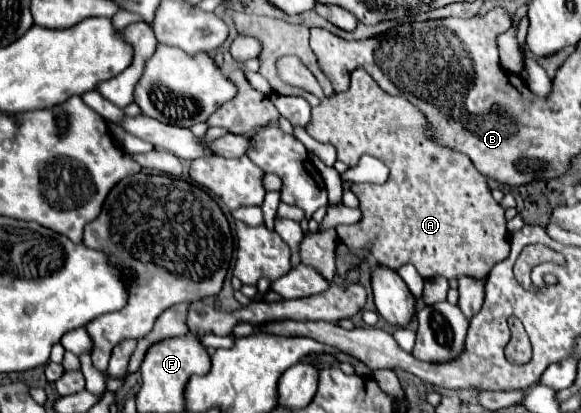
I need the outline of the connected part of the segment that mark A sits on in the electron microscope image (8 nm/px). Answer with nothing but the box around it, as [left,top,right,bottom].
[301,69,510,279]

